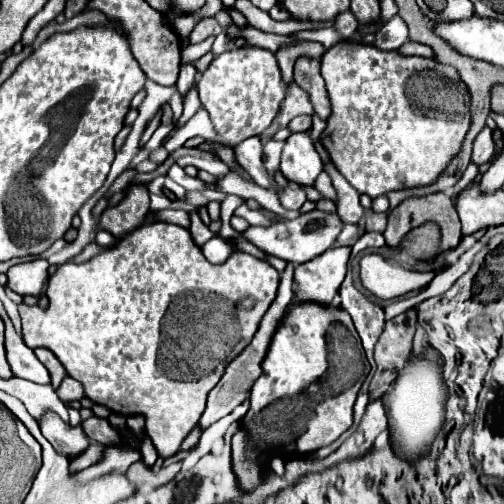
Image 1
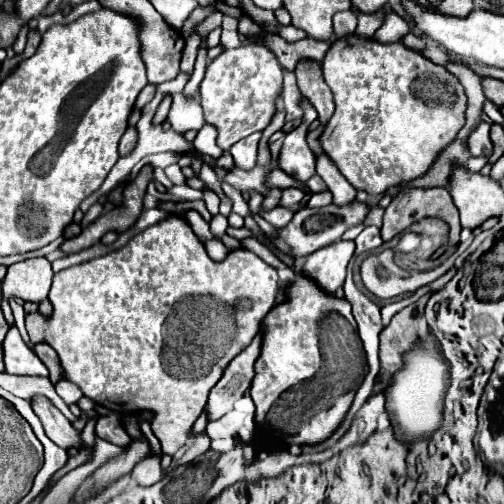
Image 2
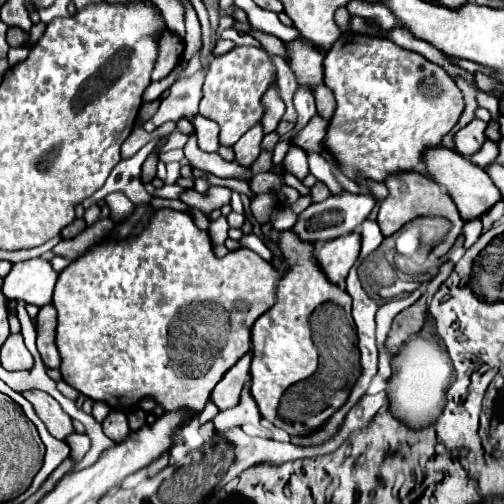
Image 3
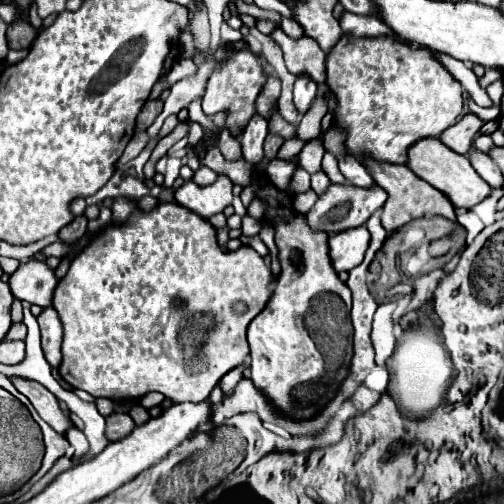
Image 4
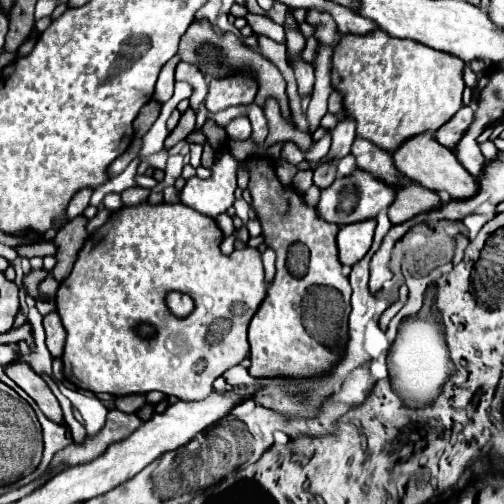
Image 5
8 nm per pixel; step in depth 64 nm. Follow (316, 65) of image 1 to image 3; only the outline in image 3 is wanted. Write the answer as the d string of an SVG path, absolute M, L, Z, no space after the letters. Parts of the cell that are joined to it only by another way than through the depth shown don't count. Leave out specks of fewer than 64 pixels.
M324 84L318 86L310 86L314 100L316 100L316 108L318 108L318 116L324 120L330 120L334 114L334 96L330 92L330 88L326 88Z

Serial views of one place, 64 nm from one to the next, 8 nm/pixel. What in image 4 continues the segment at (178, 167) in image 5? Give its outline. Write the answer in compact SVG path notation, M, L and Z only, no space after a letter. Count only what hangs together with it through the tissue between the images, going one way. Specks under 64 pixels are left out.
M168 158L168 168L166 168L166 176L164 176L164 186L166 188L170 188L174 184L174 180L178 178L180 166L182 166L182 162L178 158Z

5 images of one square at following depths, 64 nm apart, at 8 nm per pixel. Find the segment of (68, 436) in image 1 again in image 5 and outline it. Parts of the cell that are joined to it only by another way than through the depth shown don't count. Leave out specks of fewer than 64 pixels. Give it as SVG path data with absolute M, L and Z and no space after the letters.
M18 360L16 364L6 366L6 374L38 404L38 408L44 412L48 420L56 424L64 424L60 404L56 396L52 394L52 390L48 388L48 384L40 376L36 376L34 372L28 372L28 368L24 368L24 364L20 364Z

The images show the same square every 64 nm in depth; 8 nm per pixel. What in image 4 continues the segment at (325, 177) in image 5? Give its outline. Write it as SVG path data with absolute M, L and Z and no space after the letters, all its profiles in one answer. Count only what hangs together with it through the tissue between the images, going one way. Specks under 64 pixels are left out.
M318 172L318 174L312 176L312 190L314 190L318 196L322 196L328 186L330 186L330 180L328 180L328 176L326 176L324 172Z

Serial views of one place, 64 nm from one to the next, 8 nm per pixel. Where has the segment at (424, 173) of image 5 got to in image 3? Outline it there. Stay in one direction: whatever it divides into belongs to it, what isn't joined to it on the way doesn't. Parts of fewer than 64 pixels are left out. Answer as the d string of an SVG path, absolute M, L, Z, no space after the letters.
M436 146L436 148L432 148L432 152L428 152L428 156L424 156L424 164L426 164L426 170L432 174L432 180L448 190L448 194L454 200L454 204L458 206L464 222L480 218L484 212L488 212L494 204L498 204L502 200L502 194L494 186L490 176L482 168L474 166L470 160L466 160L462 154L458 154L454 150Z

